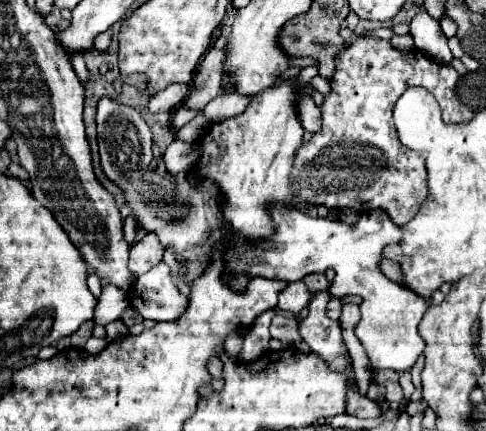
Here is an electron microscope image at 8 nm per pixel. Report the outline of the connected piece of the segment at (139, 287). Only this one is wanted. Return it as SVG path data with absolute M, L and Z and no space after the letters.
M158 263L148 273L136 277L130 303L144 319L174 321L184 313L188 299L174 285L170 267Z

